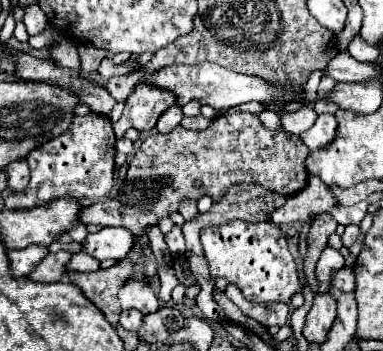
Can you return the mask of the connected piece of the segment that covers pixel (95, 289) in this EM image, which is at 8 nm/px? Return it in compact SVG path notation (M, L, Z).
M129 259L117 261L109 269L99 269L93 273L69 273L69 281L75 283L87 299L91 299L107 317L111 325L117 325L119 321L119 289L135 277L135 267Z

